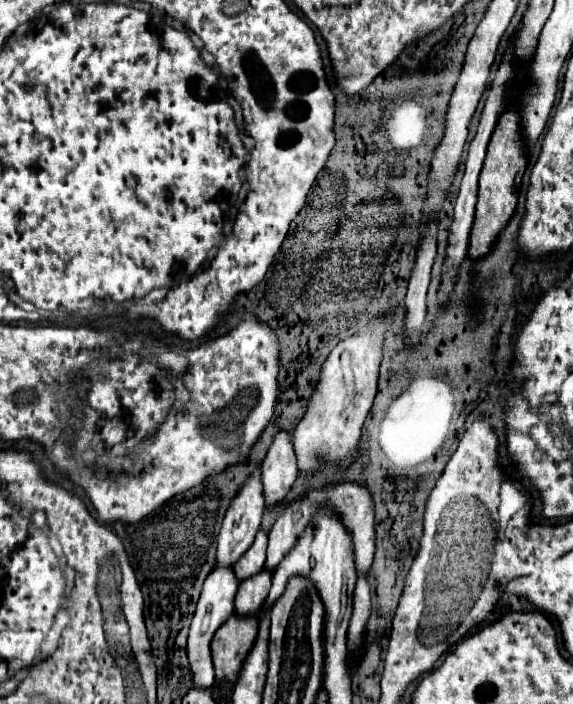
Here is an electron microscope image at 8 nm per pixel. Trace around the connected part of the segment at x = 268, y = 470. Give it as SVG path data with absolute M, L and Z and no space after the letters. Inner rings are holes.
M278 431L262 461L266 503L268 505L282 503L296 475L298 475L298 467L296 467L296 453L292 447L290 431Z

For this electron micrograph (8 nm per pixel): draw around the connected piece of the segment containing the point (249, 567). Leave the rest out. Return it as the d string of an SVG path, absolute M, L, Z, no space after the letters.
M260 529L252 547L236 561L236 577L242 581L246 577L252 577L254 573L258 573L264 567L264 555L266 555L266 547L268 547L268 535Z

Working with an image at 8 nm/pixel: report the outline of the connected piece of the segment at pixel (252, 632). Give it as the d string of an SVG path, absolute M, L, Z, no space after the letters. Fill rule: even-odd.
M232 613L212 637L212 659L218 679L234 683L252 643L258 635L258 619L254 615Z

